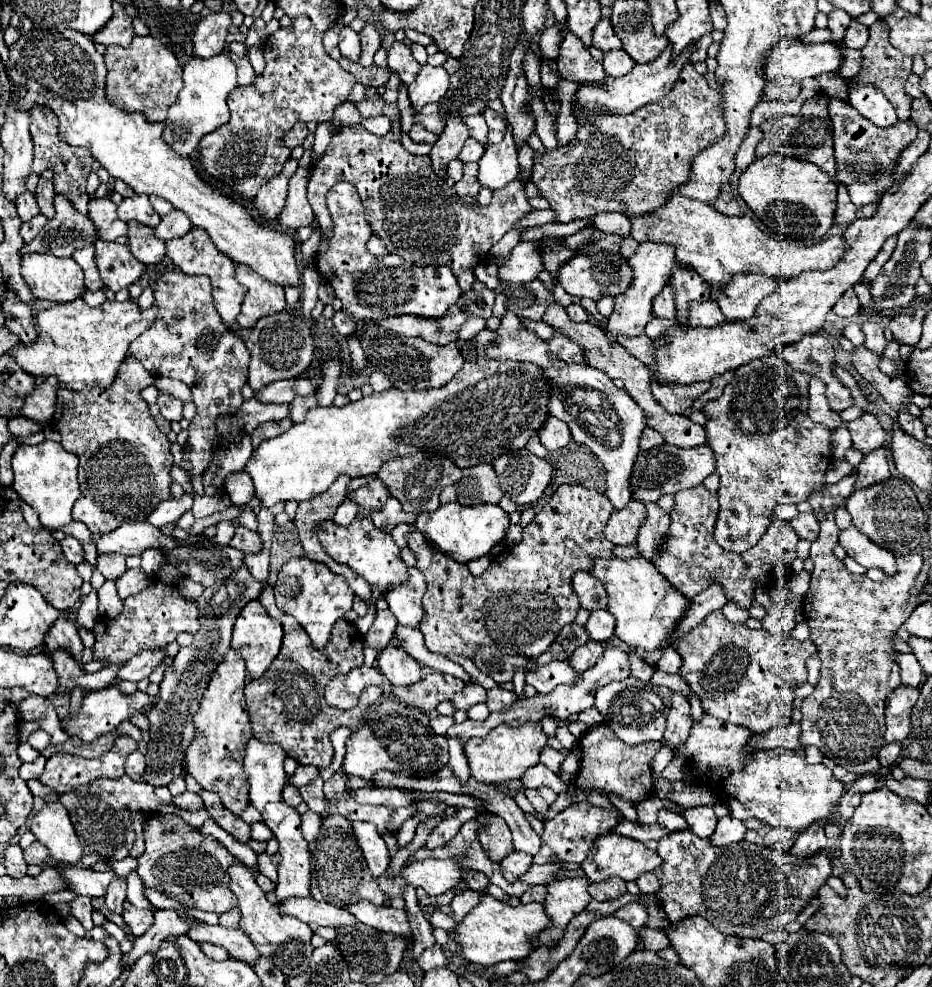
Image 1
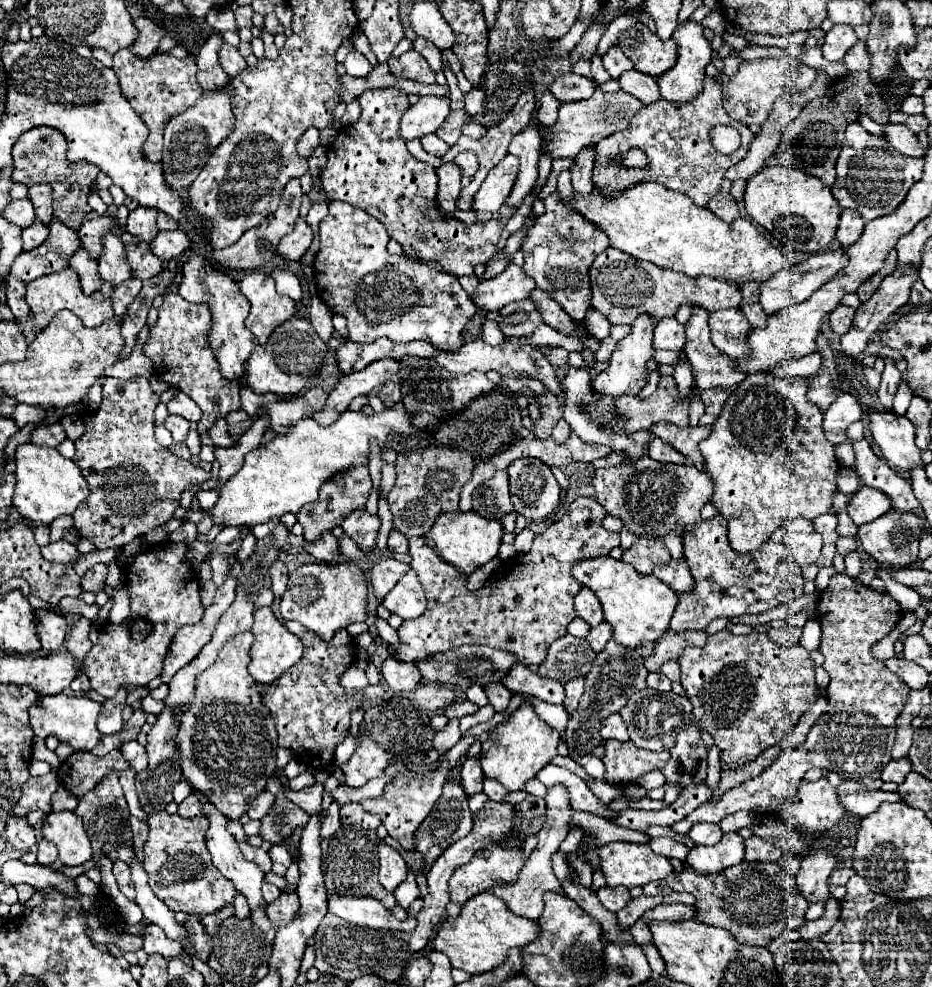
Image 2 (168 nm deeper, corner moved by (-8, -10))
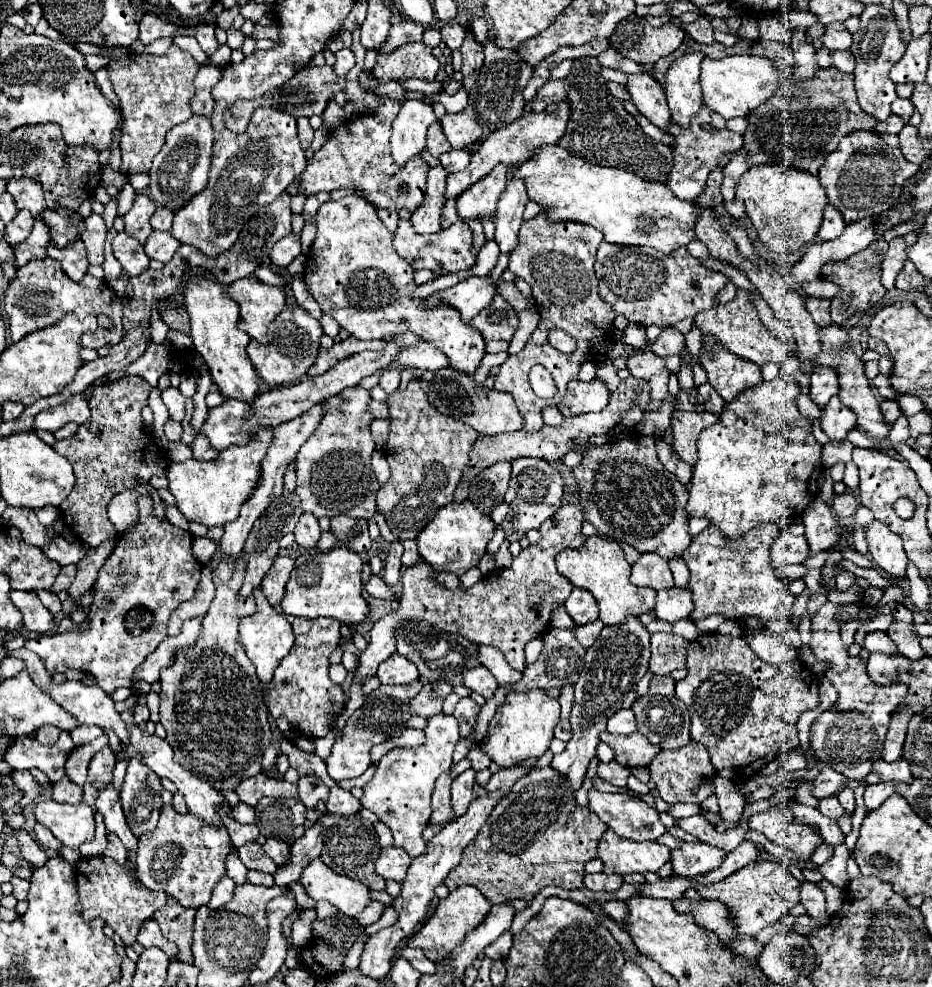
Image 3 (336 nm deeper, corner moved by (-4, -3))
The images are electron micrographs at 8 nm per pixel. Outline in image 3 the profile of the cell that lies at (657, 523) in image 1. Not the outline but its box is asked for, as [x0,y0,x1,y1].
[656,587,694,621]

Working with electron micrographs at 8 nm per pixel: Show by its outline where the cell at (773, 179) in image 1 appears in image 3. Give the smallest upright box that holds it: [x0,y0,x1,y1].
[736,165,828,253]

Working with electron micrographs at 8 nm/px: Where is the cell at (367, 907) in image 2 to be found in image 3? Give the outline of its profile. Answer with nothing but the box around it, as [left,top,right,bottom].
[300,857,368,917]

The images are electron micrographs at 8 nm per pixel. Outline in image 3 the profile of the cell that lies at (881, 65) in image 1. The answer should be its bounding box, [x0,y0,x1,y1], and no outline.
[686,39,876,175]

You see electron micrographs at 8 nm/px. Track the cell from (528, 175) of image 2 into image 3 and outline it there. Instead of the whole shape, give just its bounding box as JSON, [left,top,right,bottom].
[494,167,528,253]

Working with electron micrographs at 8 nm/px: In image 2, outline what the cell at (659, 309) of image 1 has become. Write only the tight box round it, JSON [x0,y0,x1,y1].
[654,318,686,352]

